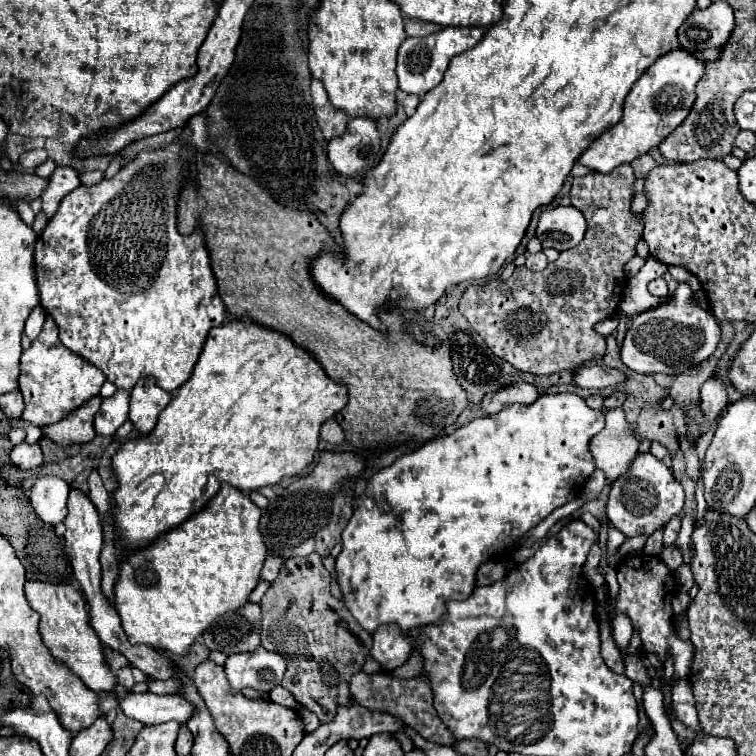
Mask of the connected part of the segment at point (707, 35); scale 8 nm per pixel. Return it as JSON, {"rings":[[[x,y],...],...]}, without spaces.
{"rings":[[[713,2],[705,10],[695,10],[687,22],[689,26],[679,34],[679,42],[687,52],[723,46],[735,26],[733,10],[727,2]]]}

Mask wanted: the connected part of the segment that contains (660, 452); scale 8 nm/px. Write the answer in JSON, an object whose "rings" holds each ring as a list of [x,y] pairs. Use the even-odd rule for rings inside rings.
{"rings":[[[653,442],[653,444],[651,444],[651,454],[653,454],[657,460],[661,460],[665,466],[671,466],[671,456],[669,456],[669,452],[667,452],[667,448],[665,448],[663,444]]]}

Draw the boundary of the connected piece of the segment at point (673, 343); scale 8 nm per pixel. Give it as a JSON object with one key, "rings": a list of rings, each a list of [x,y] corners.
{"rings":[[[679,284],[675,294],[663,306],[645,310],[633,316],[631,326],[621,344],[621,360],[627,368],[639,374],[669,374],[677,376],[707,360],[719,346],[721,328],[713,314],[701,308],[687,284]]]}

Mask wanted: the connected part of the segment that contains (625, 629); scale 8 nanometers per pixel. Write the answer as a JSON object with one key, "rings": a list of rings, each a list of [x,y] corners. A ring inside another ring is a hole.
{"rings":[[[615,614],[617,618],[613,618],[613,640],[617,644],[619,650],[625,650],[629,648],[629,642],[631,642],[631,622],[625,614]]]}

